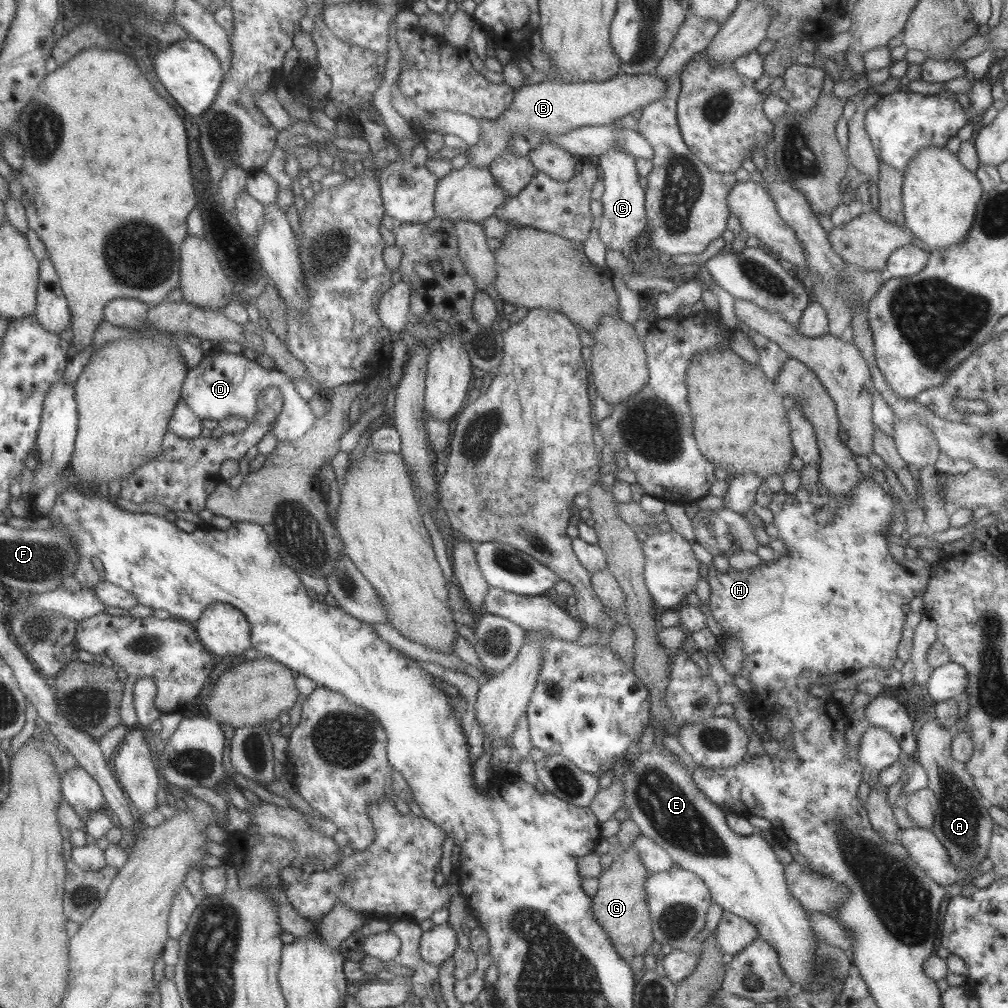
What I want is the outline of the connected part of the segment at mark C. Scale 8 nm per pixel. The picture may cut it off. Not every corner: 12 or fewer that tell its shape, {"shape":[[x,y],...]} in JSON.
{"shape":[[597,158],[604,184],[597,235],[623,251],[646,225],[635,158]]}

